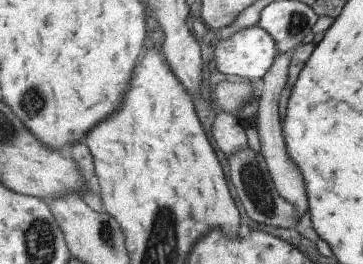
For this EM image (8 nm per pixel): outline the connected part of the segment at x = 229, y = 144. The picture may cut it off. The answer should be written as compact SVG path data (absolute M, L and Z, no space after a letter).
M218 112L212 124L212 138L222 154L230 156L247 145L245 126L231 113Z

